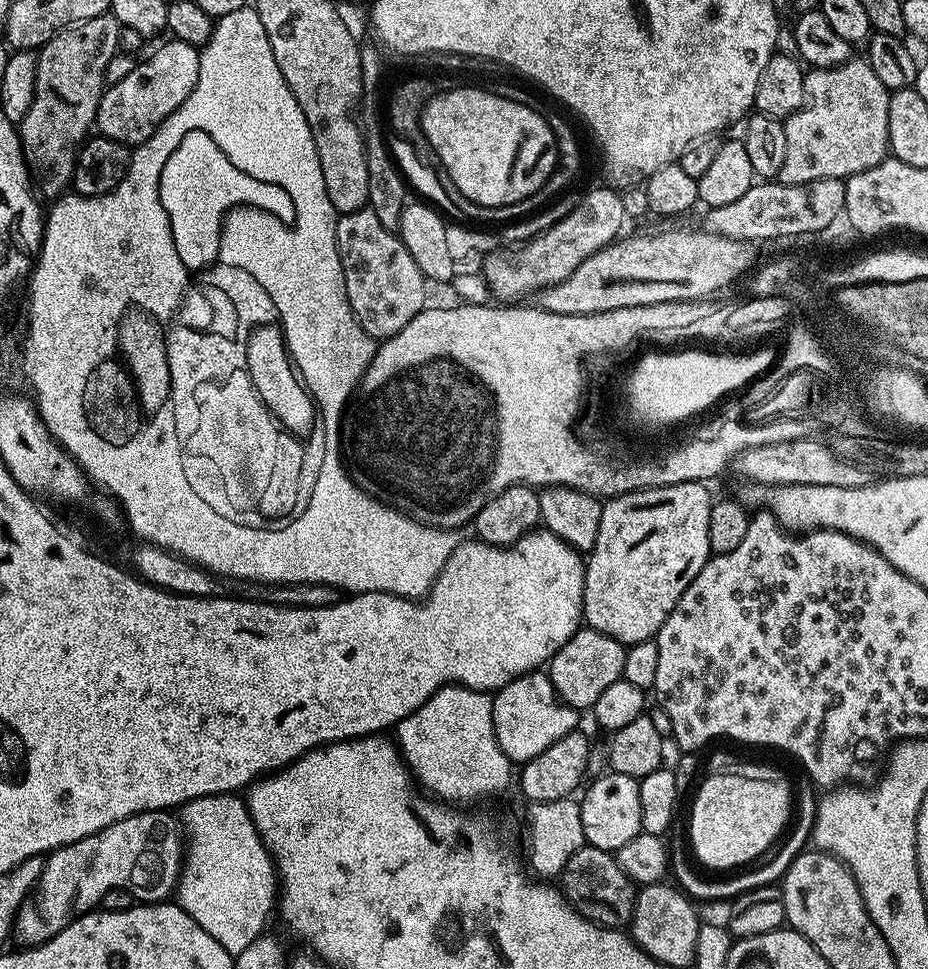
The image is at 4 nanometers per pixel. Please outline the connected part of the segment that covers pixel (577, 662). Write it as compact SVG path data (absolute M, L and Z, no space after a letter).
M581 626L566 642L566 646L559 648L552 656L546 675L552 679L556 695L564 703L577 710L588 710L594 702L598 702L598 694L602 694L606 686L622 679L626 662L624 649L625 645L620 641L593 628Z

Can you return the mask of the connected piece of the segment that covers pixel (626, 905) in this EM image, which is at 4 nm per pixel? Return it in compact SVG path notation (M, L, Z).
M583 846L566 862L558 876L558 884L569 904L587 920L593 920L605 928L623 929L632 919L637 889L630 877L620 869L613 853Z

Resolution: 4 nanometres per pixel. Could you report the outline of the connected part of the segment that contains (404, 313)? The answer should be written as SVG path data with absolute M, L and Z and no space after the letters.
M369 206L343 213L337 219L336 245L350 307L362 329L373 340L383 342L398 334L419 312L424 311L424 276L414 258L410 258L410 250L406 250L399 235L382 226Z

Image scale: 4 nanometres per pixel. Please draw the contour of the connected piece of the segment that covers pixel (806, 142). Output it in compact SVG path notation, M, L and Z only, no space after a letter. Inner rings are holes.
M853 58L836 68L813 68L804 77L804 104L784 120L786 130L786 158L782 162L778 180L782 184L805 184L822 178L844 180L870 170L889 155L888 98L890 89L882 86L878 74L867 59Z

